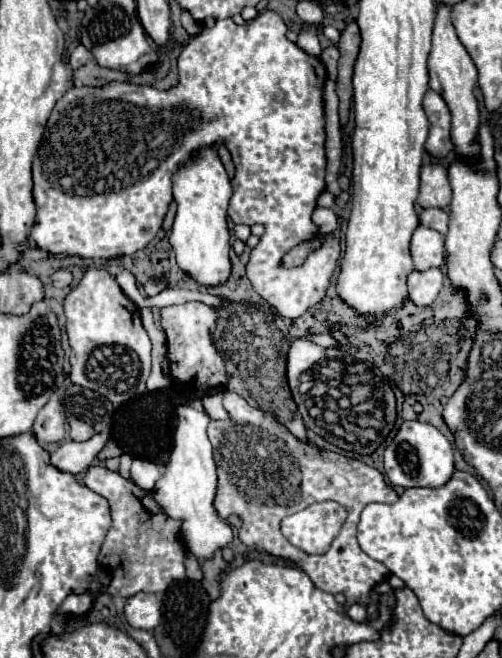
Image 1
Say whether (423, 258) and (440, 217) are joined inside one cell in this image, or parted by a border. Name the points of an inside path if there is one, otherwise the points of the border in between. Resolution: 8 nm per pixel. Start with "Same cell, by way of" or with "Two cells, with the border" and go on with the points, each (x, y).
Two cells, with the border (419, 225), (426, 226), (426, 228), (433, 228), (434, 230), (437, 230), (440, 234), (443, 234), (444, 236)

